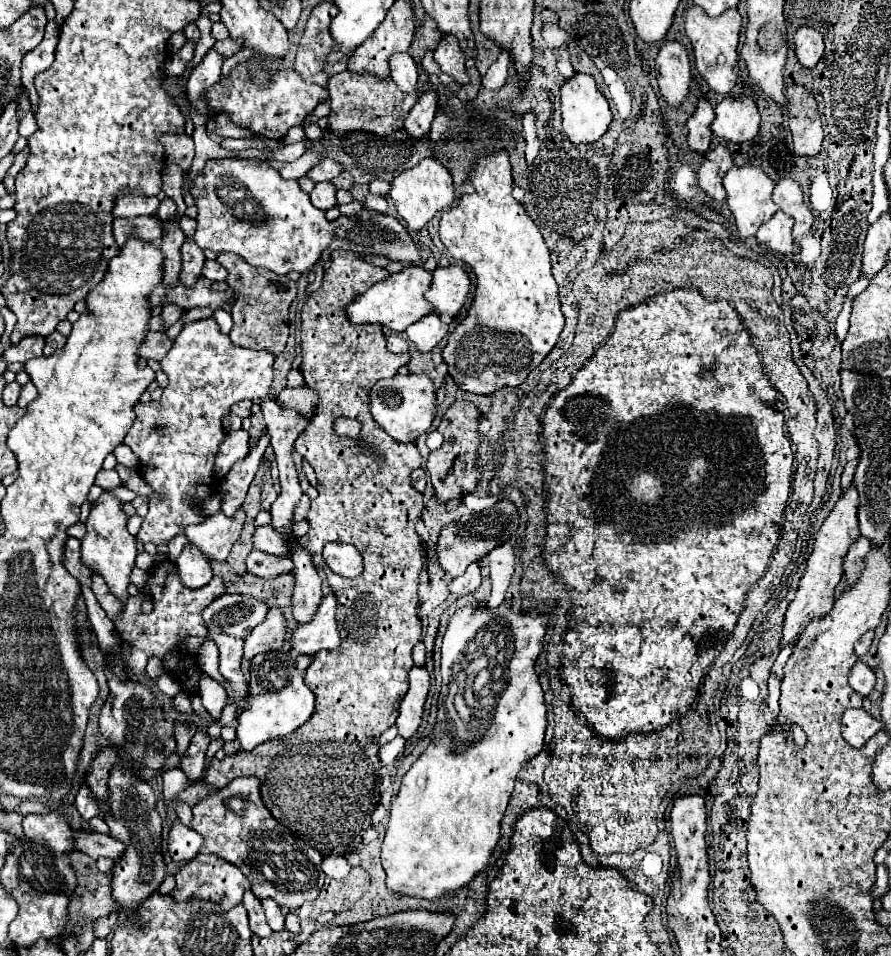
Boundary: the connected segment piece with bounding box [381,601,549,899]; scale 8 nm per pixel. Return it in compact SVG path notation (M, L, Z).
M475 601L451 617L441 647L443 681L435 733L429 747L401 781L381 849L389 891L435 899L461 889L487 867L501 837L501 819L509 805L517 773L523 761L527 763L541 753L545 743L547 709L535 673L535 661L543 647L547 619L547 615L533 617L529 613L515 613L505 601L497 609L487 609Z

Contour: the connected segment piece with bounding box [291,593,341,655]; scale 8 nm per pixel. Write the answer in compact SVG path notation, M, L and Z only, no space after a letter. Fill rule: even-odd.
M333 593L325 595L317 611L317 617L313 617L313 621L307 625L297 625L291 639L293 649L297 653L315 655L321 649L333 651L339 647L341 641L339 641L339 631L337 631L335 607L337 607L337 597Z

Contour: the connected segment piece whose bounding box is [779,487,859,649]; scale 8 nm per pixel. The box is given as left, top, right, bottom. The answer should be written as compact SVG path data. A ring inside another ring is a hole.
M851 487L849 491L845 491L841 495L835 509L825 519L823 527L817 533L817 555L811 555L811 559L807 561L807 569L805 569L805 575L801 577L801 581L799 581L799 589L795 593L795 599L787 607L785 621L783 621L783 637L779 641L779 649L787 647L787 645L797 645L799 635L803 633L803 629L813 619L825 617L829 613L829 609L833 607L833 601L835 601L835 587L837 587L837 583L843 575L843 557L845 557L851 541L857 535L859 535L859 527L857 527L857 491L853 491L853 487Z

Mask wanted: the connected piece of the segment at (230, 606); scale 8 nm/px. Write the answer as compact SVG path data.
M223 595L203 611L203 621L213 633L245 639L259 623L263 623L267 611L267 603L257 601L251 595Z

